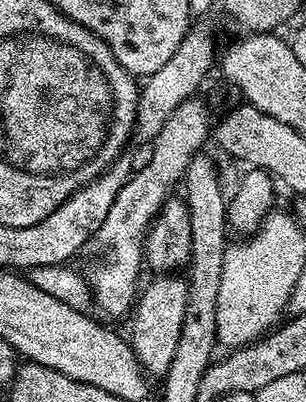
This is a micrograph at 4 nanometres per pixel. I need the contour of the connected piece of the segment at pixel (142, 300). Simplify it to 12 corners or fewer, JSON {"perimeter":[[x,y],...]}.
{"perimeter":[[187,278],[143,284],[128,340],[141,366],[172,364],[188,300]]}

